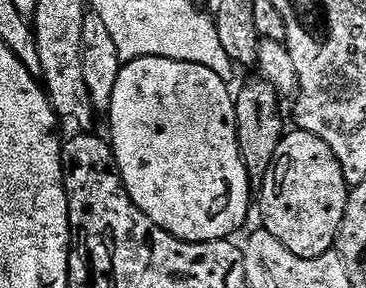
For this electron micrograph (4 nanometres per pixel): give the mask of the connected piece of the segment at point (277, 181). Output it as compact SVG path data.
M303 128L284 131L277 150L273 150L271 168L257 190L261 227L273 234L285 250L301 258L325 254L332 251L339 232L348 191L333 150L317 134L309 134Z

